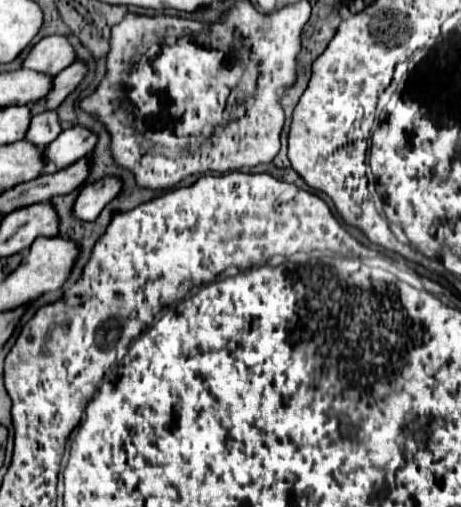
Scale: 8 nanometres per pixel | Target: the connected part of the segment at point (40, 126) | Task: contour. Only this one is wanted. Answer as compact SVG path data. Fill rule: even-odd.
M39 113L31 119L31 125L25 133L25 139L33 143L37 149L45 149L57 135L61 133L61 125L57 119L57 113Z

